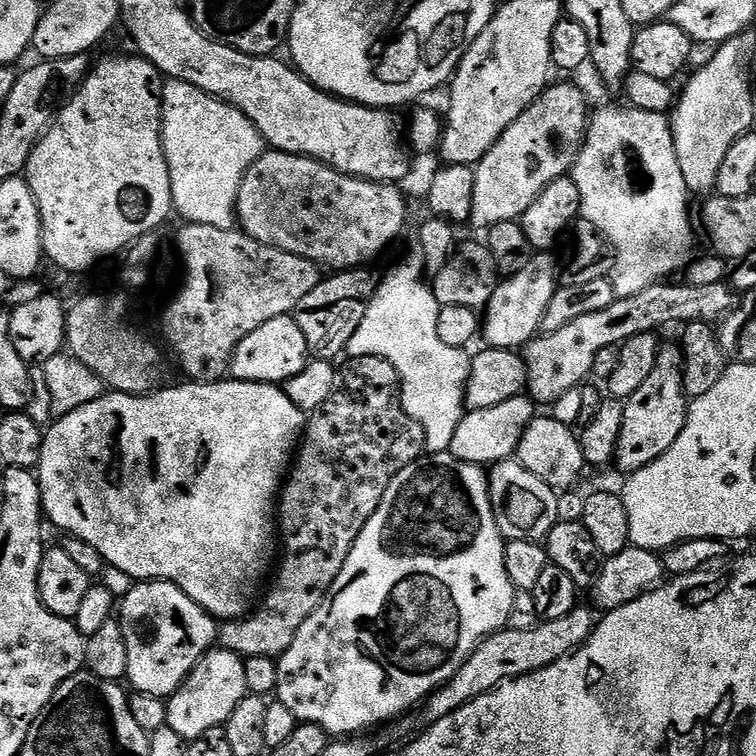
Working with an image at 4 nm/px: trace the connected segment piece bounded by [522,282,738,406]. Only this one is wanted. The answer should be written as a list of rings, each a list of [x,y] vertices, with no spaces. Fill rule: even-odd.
[[[661,282],[641,292],[635,292],[632,296],[621,296],[613,304],[606,306],[604,310],[594,310],[594,314],[582,314],[582,318],[574,318],[574,322],[562,326],[562,330],[533,336],[522,349],[526,374],[528,375],[527,395],[531,396],[537,405],[550,406],[554,402],[558,402],[558,398],[562,398],[562,394],[580,388],[592,376],[594,358],[598,358],[600,351],[616,348],[640,332],[660,330],[663,324],[672,324],[675,320],[680,320],[679,322],[700,320],[703,324],[715,325],[717,322],[723,322],[738,303],[737,293],[727,283],[715,284],[714,286],[694,286],[687,282],[672,283]]]

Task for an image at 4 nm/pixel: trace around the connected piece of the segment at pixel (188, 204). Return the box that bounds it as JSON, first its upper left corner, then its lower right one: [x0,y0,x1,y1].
[160,80,266,232]

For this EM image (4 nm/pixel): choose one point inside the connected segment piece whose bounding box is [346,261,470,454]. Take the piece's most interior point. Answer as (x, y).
(401, 323)

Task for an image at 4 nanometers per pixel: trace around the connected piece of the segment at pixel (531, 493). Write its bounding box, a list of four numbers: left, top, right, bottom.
[487,458,561,541]

